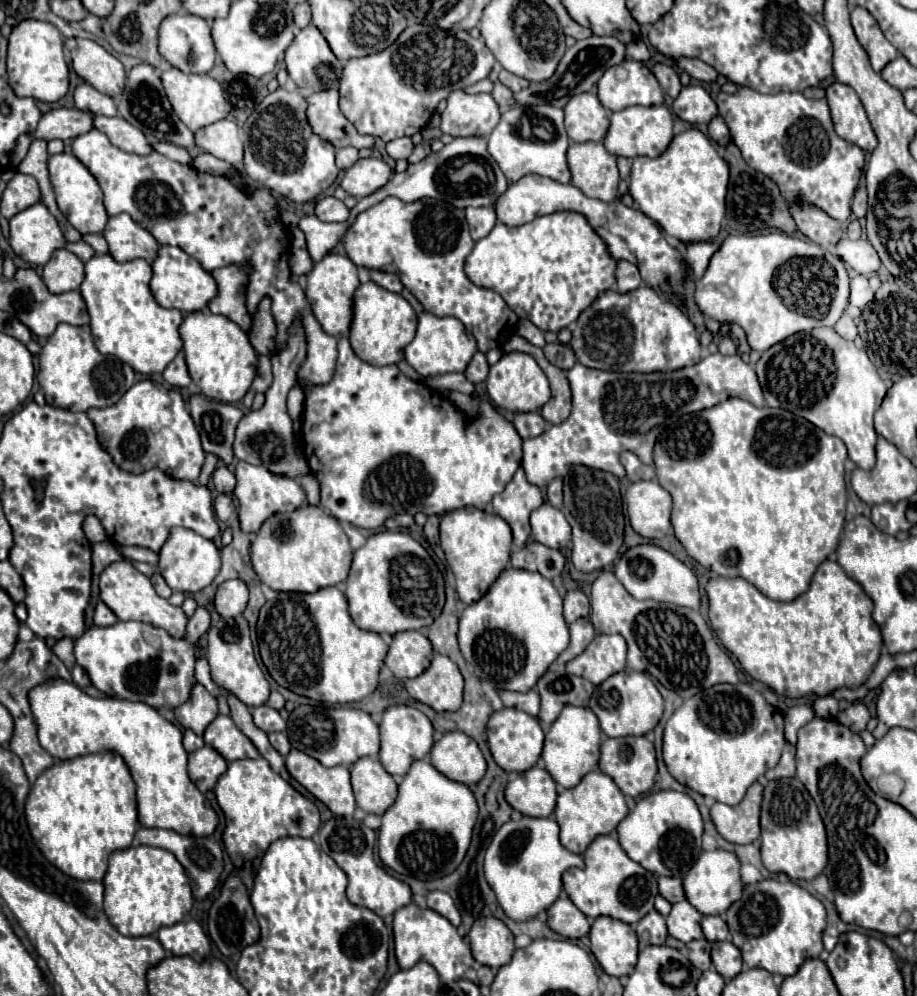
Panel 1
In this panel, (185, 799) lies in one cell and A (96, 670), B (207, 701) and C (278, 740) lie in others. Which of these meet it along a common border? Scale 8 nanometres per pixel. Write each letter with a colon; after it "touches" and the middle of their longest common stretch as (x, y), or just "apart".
A: touches (134, 701)
B: touches (177, 724)
C: apart

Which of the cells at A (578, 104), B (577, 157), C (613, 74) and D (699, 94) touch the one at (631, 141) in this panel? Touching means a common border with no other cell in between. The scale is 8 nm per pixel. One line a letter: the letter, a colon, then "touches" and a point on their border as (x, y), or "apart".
A: touches (608, 127)
B: touches (608, 150)
C: touches (638, 105)
D: touches (672, 111)

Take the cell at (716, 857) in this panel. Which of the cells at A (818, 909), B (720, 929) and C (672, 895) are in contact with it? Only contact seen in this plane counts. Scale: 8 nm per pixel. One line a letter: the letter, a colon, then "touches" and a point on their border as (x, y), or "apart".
A: touches (735, 901)
B: touches (713, 915)
C: touches (683, 888)

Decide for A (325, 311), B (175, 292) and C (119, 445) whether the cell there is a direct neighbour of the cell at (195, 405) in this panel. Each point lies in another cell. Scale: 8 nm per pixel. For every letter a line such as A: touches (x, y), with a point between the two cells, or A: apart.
A: apart
B: apart
C: touches (196, 428)

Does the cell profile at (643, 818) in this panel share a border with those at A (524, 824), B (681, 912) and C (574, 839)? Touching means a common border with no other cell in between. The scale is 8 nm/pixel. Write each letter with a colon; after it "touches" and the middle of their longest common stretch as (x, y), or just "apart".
A: apart
B: apart
C: touches (623, 819)

